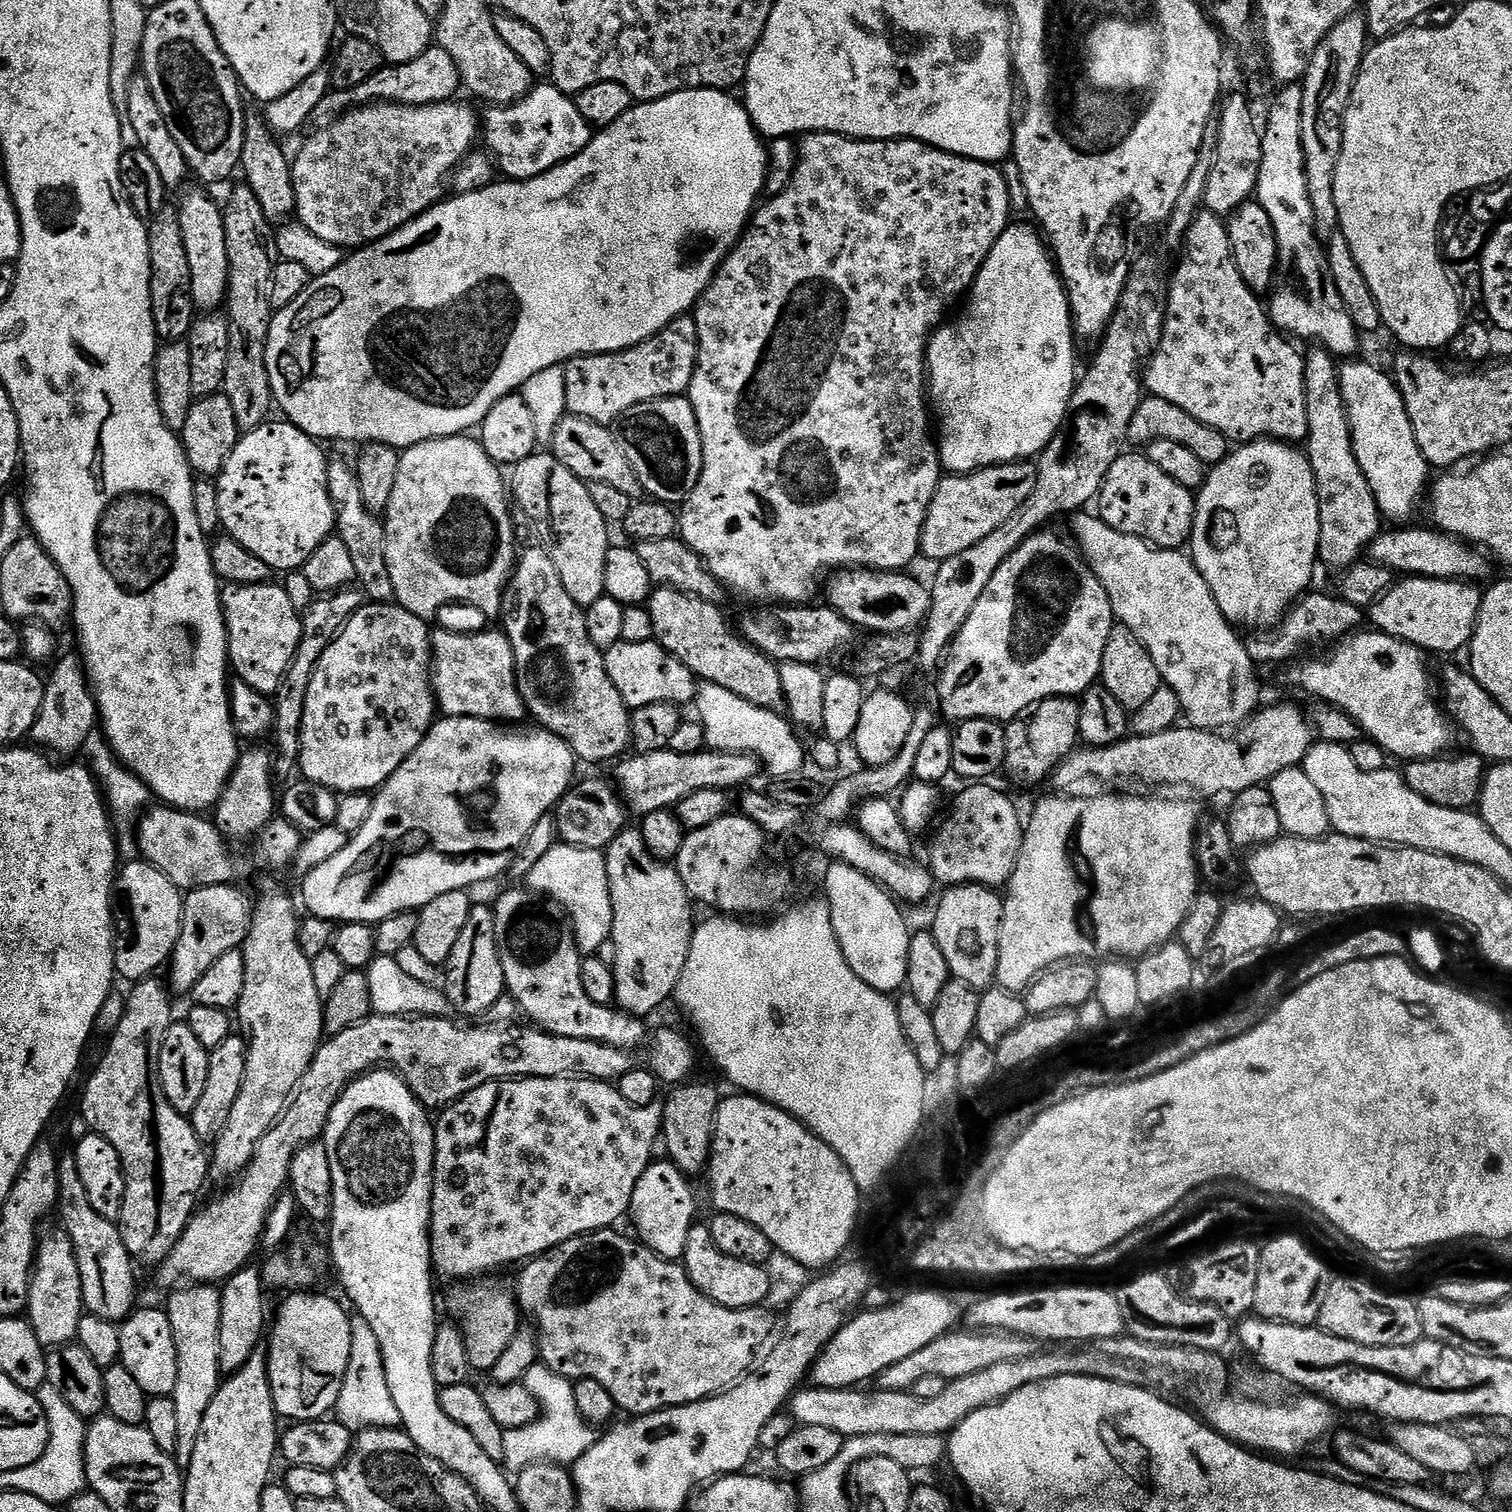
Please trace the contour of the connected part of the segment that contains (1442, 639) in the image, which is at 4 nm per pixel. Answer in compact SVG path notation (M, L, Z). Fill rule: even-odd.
M1409 576L1393 583L1380 601L1372 605L1371 627L1377 632L1385 632L1387 636L1413 644L1428 654L1467 649L1476 632L1476 619L1480 617L1482 592L1476 588L1479 587L1475 583L1462 580Z

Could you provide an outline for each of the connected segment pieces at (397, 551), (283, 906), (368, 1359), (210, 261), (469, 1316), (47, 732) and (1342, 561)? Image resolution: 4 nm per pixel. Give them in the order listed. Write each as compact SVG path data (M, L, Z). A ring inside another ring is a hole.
M471 435L443 436L437 440L427 440L421 444L415 444L400 452L398 462L398 479L394 481L394 491L390 494L390 506L382 513L382 521L385 530L385 558L389 567L390 580L393 582L393 594L395 603L400 607L410 610L418 618L425 622L432 622L439 608L452 604L457 600L460 604L473 604L480 612L488 616L496 616L500 607L504 604L504 583L509 583L514 572L514 565L518 559L518 547L516 548L516 532L512 529L512 512L508 509L510 504L510 492L506 487L506 476L502 473L501 465L492 461L490 454L481 446L479 439Z
M264 892L255 901L252 909L252 925L248 936L244 939L242 951L246 962L246 990L242 990L240 1003L234 1012L237 1017L248 1023L246 1039L248 1041L248 1057L246 1058L246 1074L242 1078L242 1090L238 1090L238 1099L234 1102L234 1110L230 1110L230 1119L226 1121L226 1130L215 1140L210 1152L210 1164L224 1176L235 1177L254 1158L256 1144L276 1125L284 1115L296 1087L300 1084L302 1074L310 1066L314 1054L320 1049L325 1039L324 1000L318 994L318 986L314 982L312 960L302 954L302 946L298 938L301 917L296 916L296 904L284 892Z
M358 1315L352 1316L350 1366L338 1394L334 1416L349 1430L400 1428L398 1409L394 1406L394 1398L390 1398L390 1386L386 1386L386 1370L382 1366L382 1350L378 1346L378 1338L374 1338L374 1330L370 1330L368 1323Z
M190 188L183 193L185 196L176 208L182 243L186 245L186 266L190 266L190 298L201 313L212 314L223 309L228 298L230 258L226 254L224 213L221 205L216 205L206 193Z
M480 1278L475 1282L460 1282L448 1296L448 1308L457 1316L460 1333L464 1336L464 1349L468 1367L473 1373L491 1373L494 1362L502 1358L506 1346L514 1342L514 1334L522 1326L519 1303L511 1291L500 1284L491 1284L491 1279Z
M76 654L62 656L51 665L52 677L47 677L42 694L42 706L38 710L38 718L32 727L30 740L33 745L49 753L57 752L60 756L68 756L64 758L72 758L75 757L72 756L75 752L77 755L83 749L86 737L97 731L98 709L81 657Z
M1322 346L1313 348L1316 349L1304 356L1304 385L1308 415L1306 455L1314 470L1320 507L1318 560L1323 567L1325 564L1328 568L1347 570L1361 563L1368 547L1380 535L1382 517L1370 490L1370 482L1366 482L1366 474L1362 474L1362 466L1358 466L1358 458L1354 454L1348 411L1340 389L1337 357Z

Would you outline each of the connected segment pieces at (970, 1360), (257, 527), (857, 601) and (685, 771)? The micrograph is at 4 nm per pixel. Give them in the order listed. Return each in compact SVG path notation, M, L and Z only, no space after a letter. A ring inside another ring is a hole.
M953 1330L940 1336L934 1342L922 1346L922 1350L914 1350L910 1358L902 1358L902 1362L894 1362L878 1377L879 1387L885 1392L907 1392L918 1382L918 1378L926 1378L931 1374L937 1378L946 1378L949 1382L958 1378L967 1378L970 1374L979 1374L990 1366L998 1366L1004 1362L1018 1362L1022 1358L1037 1355L1037 1341L1029 1336L1017 1336L1014 1332L998 1332L995 1330Z
M283 419L275 420L241 435L215 485L223 531L250 550L250 554L262 558L266 566L277 573L287 574L303 569L310 554L333 535L338 508L336 504L332 505L332 496L328 493L328 460L320 449L323 447L293 424Z
M840 570L835 573L836 576L833 578L829 584L826 584L826 592L828 588L828 600L826 600L827 607L830 607L835 610L838 614L842 614L842 618L846 618L857 628L857 630L863 630L864 628L868 631L868 634L879 634L881 636L893 636L894 634L898 634L899 632L916 632L917 629L921 627L925 623L925 620L928 617L928 612L931 610L932 604L932 594L927 583L919 584L918 581L915 580L912 576L904 576L903 571L899 572L878 572L875 570Z
M671 750L641 752L621 759L616 766L615 787L627 811L631 815L633 812L636 818L643 818L654 810L671 809L698 791L715 788L733 790L732 788L741 787L740 789L743 789L748 786L743 784L750 783L762 772L760 761L746 752L717 752L715 750L705 750L698 754L678 754Z

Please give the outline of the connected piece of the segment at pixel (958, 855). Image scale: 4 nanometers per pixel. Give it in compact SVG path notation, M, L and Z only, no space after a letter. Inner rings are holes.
M988 782L964 786L948 817L939 821L940 829L938 824L931 833L932 845L928 848L926 867L937 885L984 884L987 888L1000 890L1012 879L1024 845L1025 825L1015 802L992 786Z

